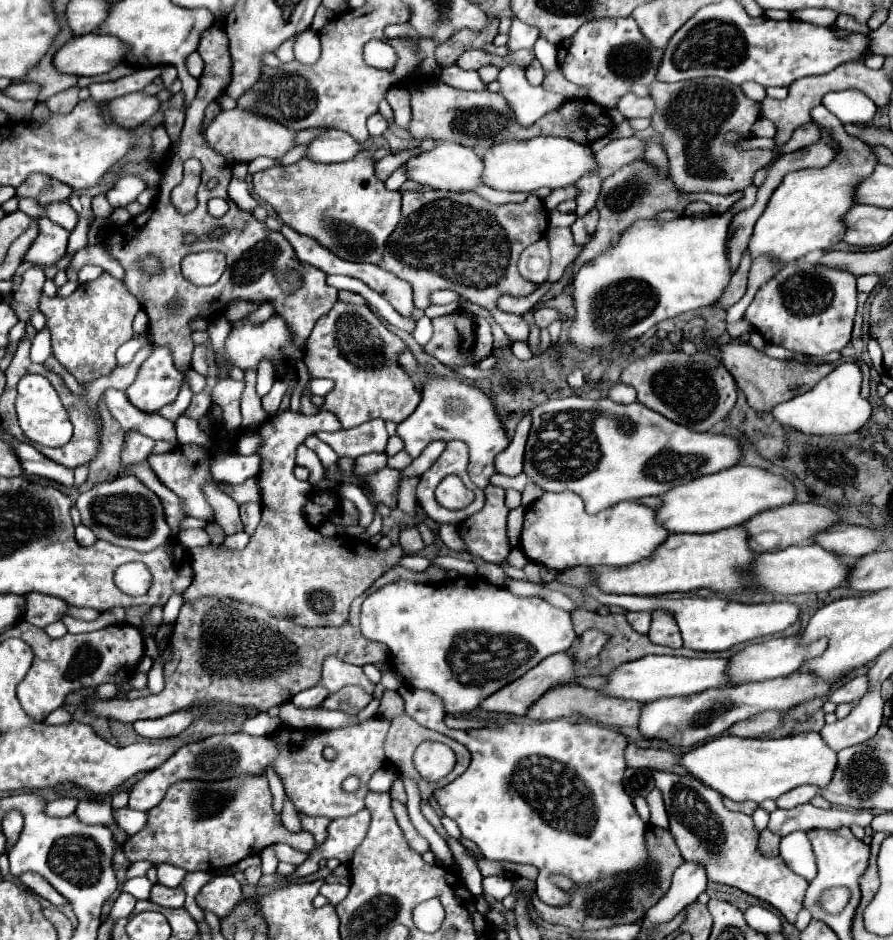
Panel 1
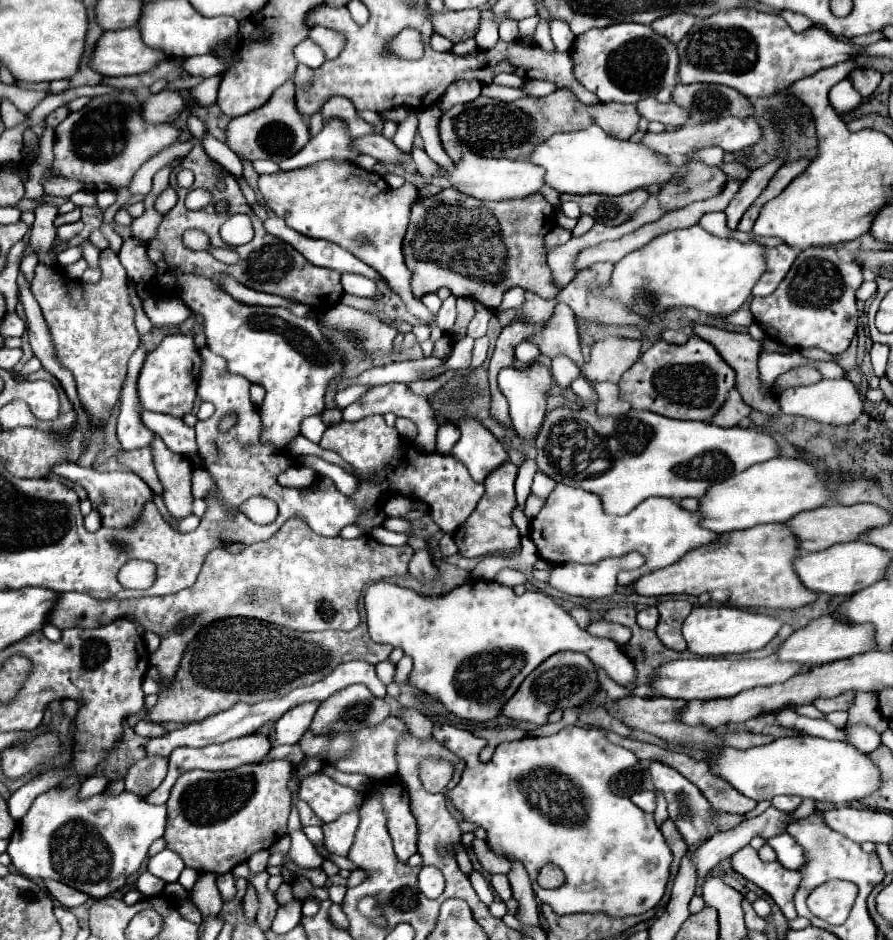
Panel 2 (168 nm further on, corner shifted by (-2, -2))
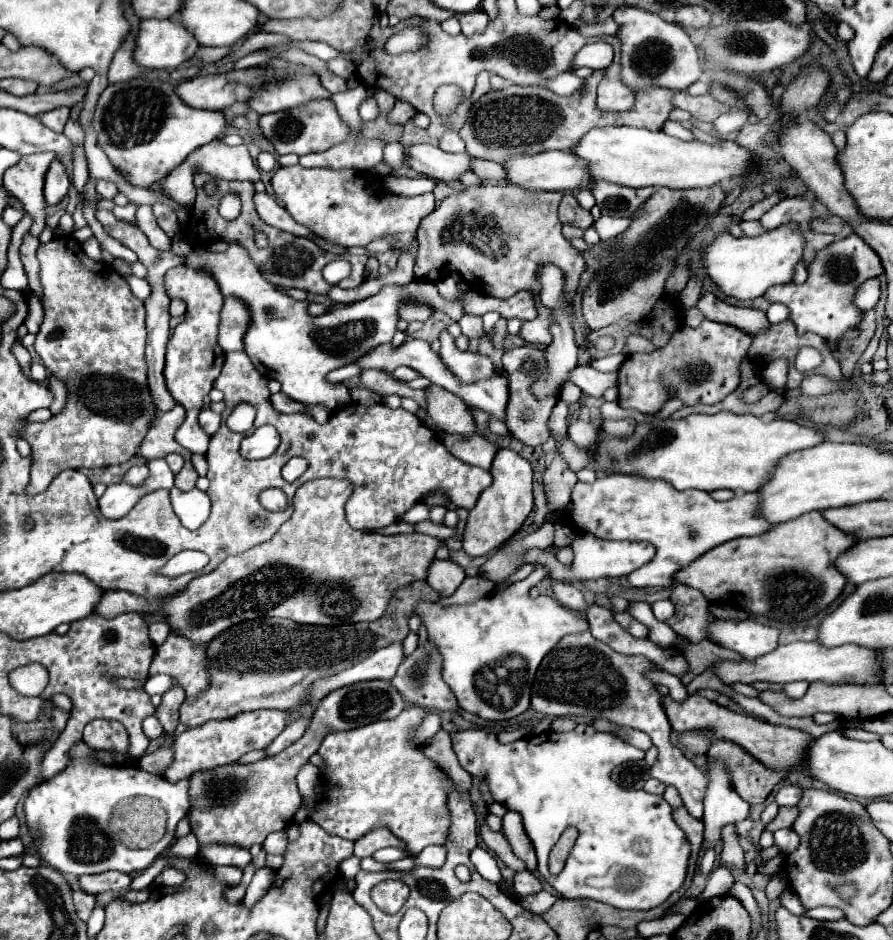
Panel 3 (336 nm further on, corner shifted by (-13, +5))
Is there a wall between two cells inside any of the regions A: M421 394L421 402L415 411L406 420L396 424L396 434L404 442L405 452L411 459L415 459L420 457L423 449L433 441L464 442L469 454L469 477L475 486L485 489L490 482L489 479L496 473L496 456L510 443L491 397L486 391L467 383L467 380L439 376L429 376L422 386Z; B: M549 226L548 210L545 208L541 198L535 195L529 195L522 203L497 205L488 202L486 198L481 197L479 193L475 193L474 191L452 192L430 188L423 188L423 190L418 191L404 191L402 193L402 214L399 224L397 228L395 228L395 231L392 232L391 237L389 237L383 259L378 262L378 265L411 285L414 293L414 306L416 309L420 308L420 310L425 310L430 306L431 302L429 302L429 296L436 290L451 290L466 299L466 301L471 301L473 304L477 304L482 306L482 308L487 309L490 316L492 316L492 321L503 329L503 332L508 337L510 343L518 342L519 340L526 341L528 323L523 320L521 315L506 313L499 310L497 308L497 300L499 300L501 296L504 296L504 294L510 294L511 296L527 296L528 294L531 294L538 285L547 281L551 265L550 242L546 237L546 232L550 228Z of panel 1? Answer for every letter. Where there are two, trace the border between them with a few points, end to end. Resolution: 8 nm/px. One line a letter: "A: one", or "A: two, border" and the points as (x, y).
A: one
B: two, border (545, 236), (531, 243), (519, 255), (517, 261), (518, 271), (537, 285)

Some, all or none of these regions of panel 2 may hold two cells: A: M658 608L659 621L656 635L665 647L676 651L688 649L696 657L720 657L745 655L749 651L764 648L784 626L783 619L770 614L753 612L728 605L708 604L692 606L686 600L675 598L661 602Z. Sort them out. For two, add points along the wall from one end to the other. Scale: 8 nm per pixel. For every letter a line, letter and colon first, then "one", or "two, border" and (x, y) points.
A: two, border (693, 607), (681, 625), (681, 634), (687, 648)

